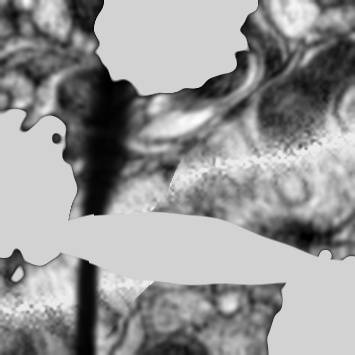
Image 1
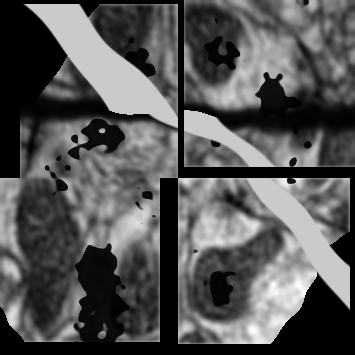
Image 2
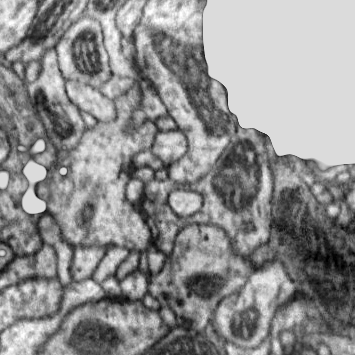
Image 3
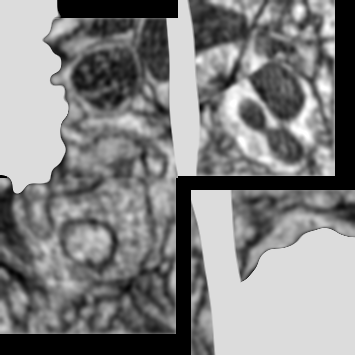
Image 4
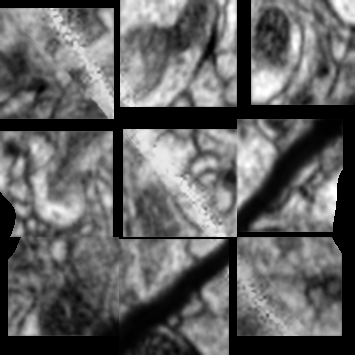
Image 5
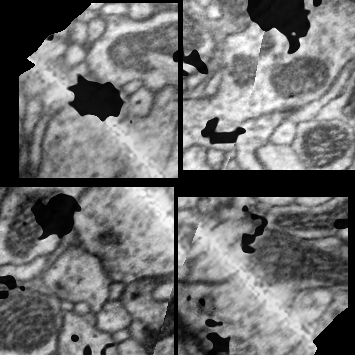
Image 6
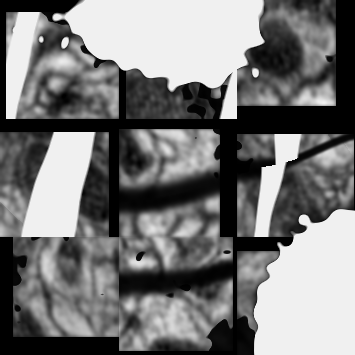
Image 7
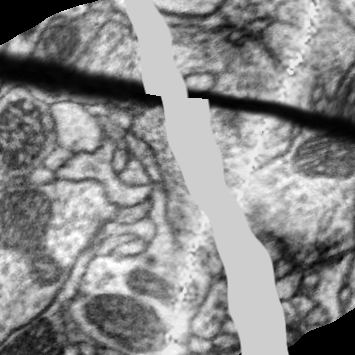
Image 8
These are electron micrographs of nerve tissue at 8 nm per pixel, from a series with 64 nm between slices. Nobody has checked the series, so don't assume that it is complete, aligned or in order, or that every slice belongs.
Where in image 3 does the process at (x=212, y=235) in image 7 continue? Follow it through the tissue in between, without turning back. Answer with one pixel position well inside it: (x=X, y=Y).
(x=132, y=260)

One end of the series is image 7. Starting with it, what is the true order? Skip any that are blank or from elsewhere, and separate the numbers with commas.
7, 3, 5, 6, 1, 8, 2, 4

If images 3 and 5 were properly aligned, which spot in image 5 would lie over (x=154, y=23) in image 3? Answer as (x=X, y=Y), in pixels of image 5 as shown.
(x=195, y=2)

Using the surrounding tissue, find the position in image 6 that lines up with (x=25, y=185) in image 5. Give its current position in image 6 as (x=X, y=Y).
(x=102, y=23)

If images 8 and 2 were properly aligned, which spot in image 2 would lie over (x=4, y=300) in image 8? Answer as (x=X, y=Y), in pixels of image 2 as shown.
(x=295, y=275)

